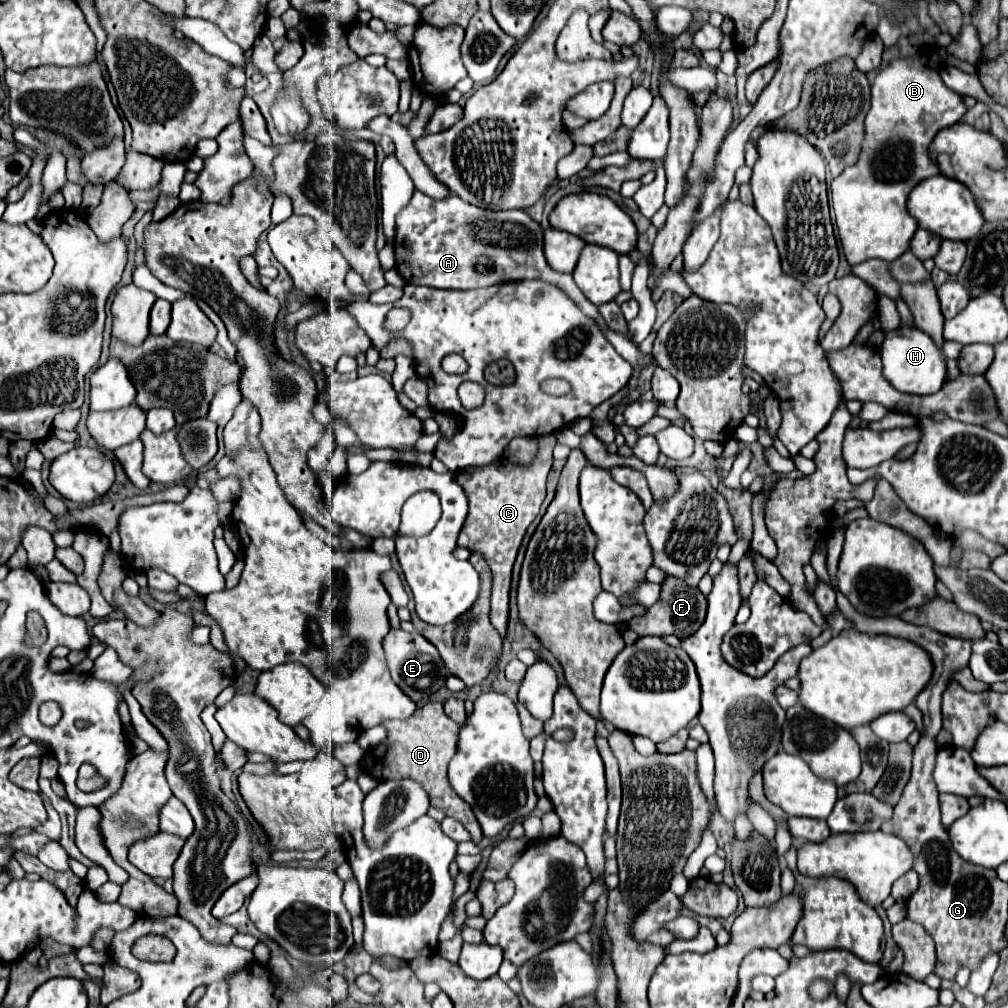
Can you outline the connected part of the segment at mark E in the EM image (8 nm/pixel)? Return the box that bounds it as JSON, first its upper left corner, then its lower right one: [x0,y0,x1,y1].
[384,630,448,706]

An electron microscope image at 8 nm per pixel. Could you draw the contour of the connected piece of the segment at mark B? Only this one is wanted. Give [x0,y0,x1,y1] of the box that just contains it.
[830,56,966,266]

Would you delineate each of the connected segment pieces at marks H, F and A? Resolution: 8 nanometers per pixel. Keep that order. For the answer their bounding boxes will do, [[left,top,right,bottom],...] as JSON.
[[880,326,948,394],[626,576,706,638],[394,190,652,368]]

